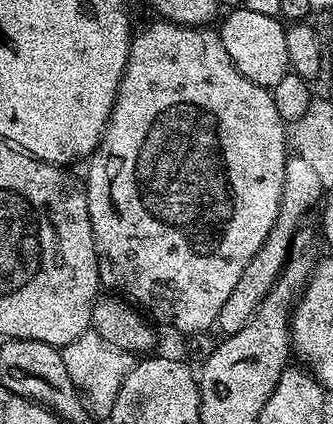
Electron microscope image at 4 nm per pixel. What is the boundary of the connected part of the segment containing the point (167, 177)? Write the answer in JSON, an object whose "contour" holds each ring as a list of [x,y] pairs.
{"contour":[[[161,18],[155,21],[155,24],[148,25],[139,36],[137,33],[130,41],[128,62],[118,87],[114,109],[106,124],[106,133],[102,135],[94,155],[89,157],[90,169],[84,175],[88,214],[92,218],[92,234],[98,255],[98,279],[103,289],[111,288],[111,293],[133,302],[143,313],[151,312],[160,323],[175,328],[181,334],[209,332],[217,325],[218,315],[228,294],[236,290],[240,274],[244,274],[244,269],[248,267],[248,262],[252,262],[256,250],[264,246],[264,238],[268,238],[276,222],[284,194],[288,125],[280,118],[280,110],[276,110],[271,89],[261,88],[256,82],[244,78],[240,70],[236,70],[232,58],[228,58],[228,50],[224,50],[221,35],[213,27],[193,28]]]}

